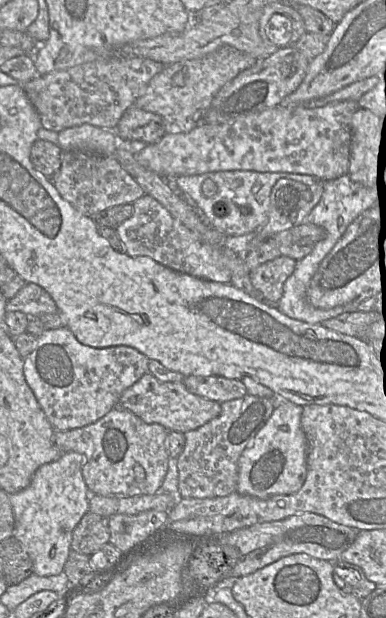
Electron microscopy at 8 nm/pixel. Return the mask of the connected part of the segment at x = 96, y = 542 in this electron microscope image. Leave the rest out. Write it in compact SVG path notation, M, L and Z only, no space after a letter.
M88 512L73 531L71 551L91 556L110 541L108 519Z

